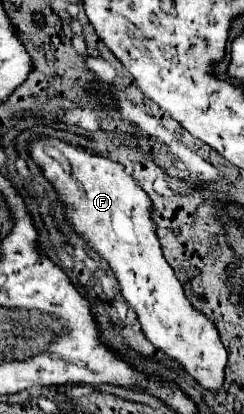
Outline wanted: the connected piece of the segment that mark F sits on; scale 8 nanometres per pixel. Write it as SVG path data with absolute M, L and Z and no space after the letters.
M36 135L30 141L30 157L56 189L72 231L108 263L124 301L136 311L146 339L158 351L178 361L198 385L218 393L224 385L224 369L228 361L226 349L214 323L190 305L182 283L162 255L152 219L154 205L150 195L124 169L124 165L82 145Z

